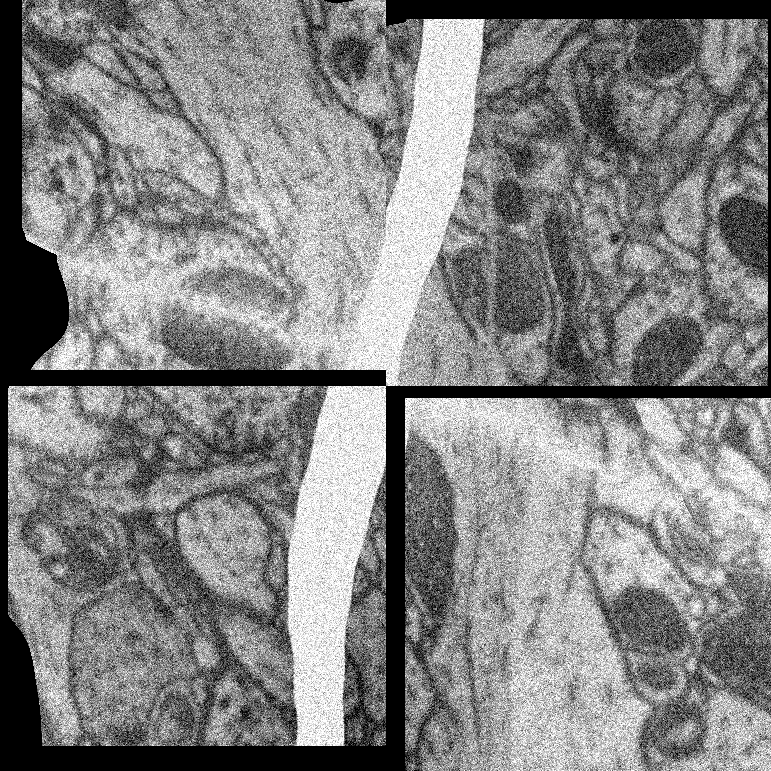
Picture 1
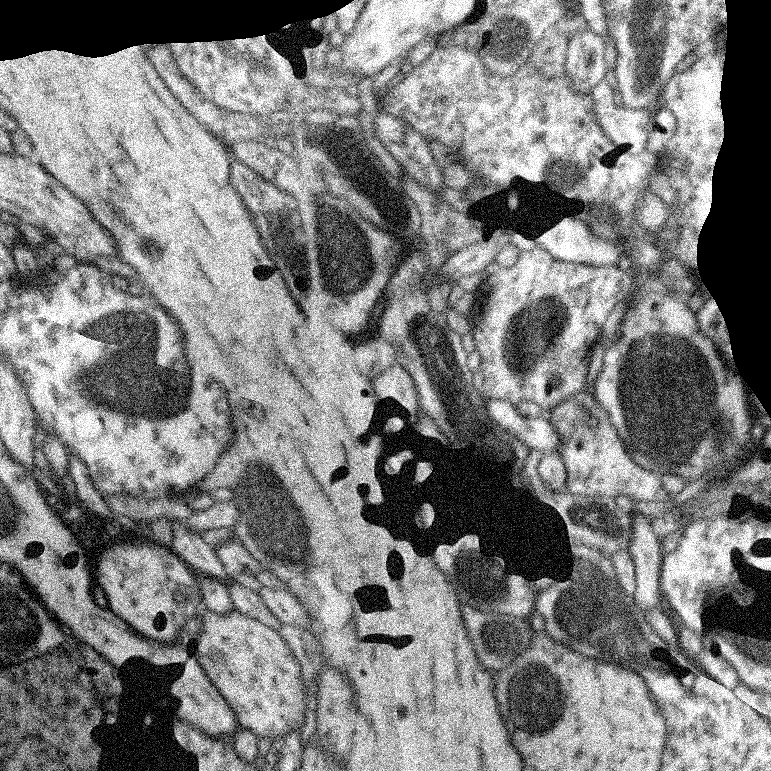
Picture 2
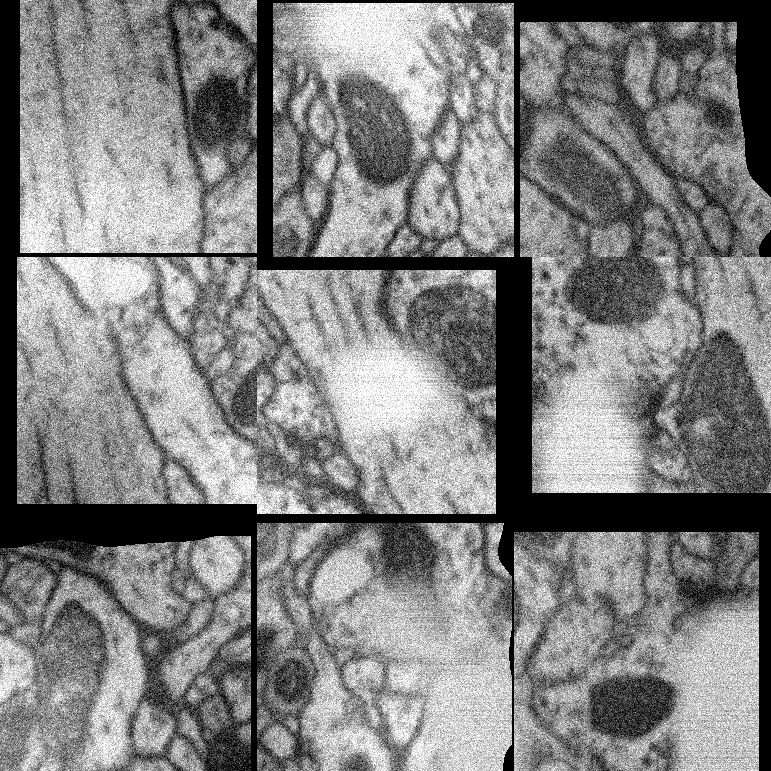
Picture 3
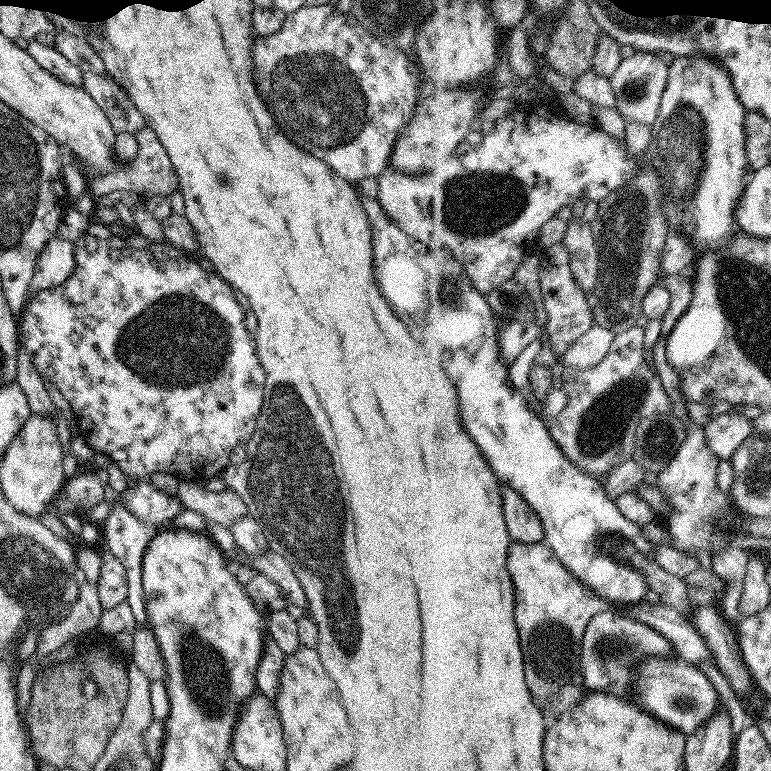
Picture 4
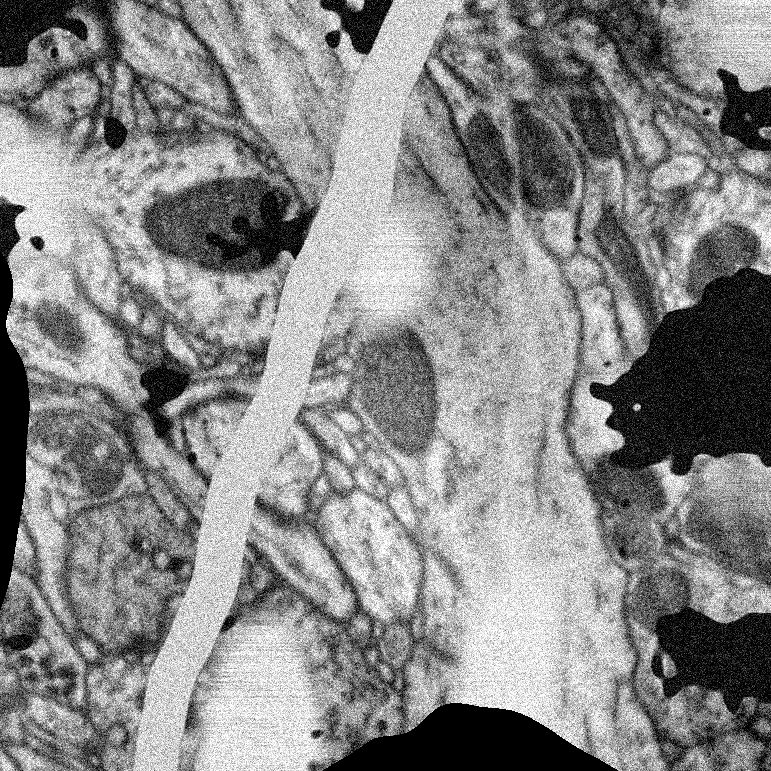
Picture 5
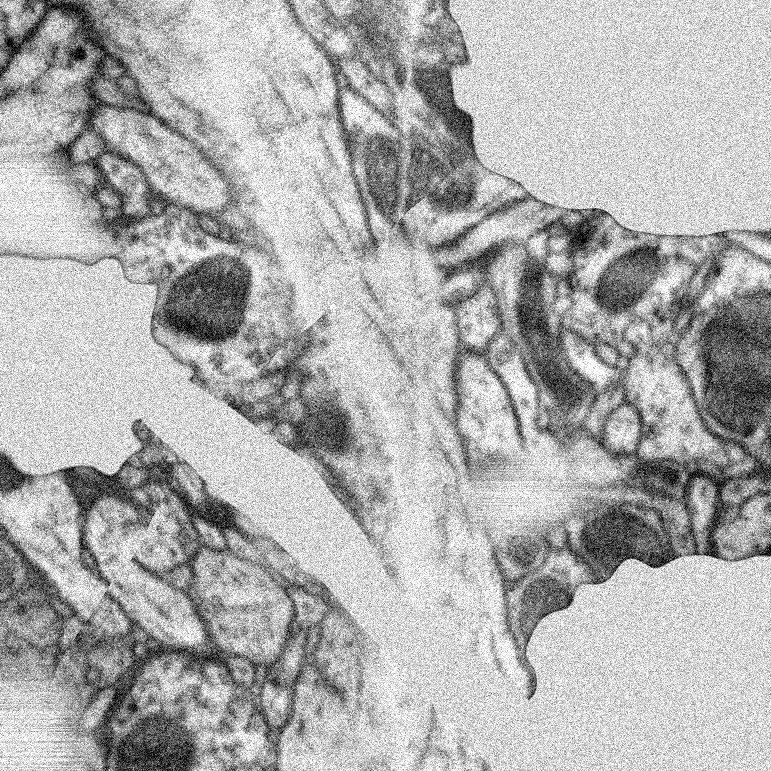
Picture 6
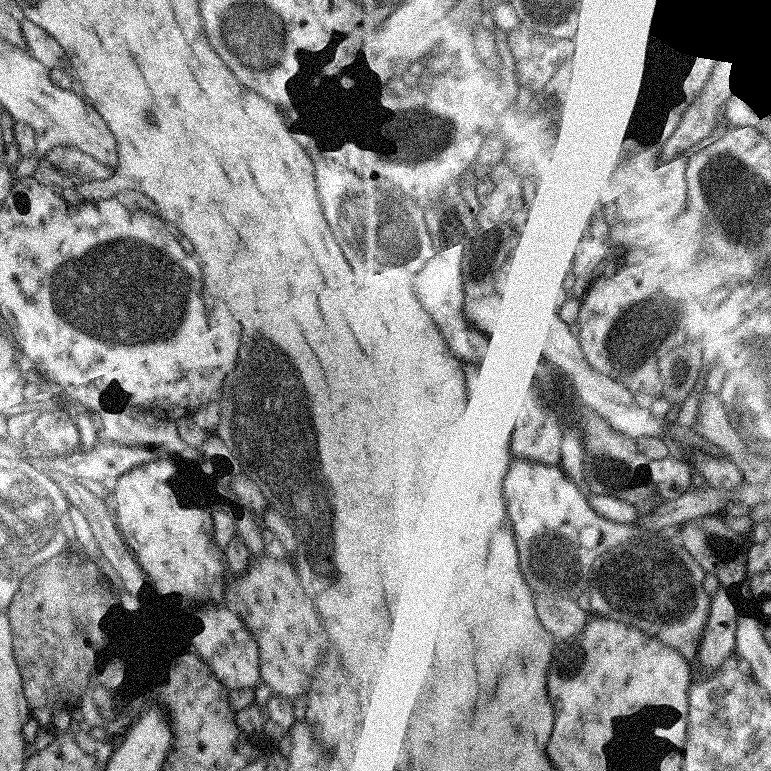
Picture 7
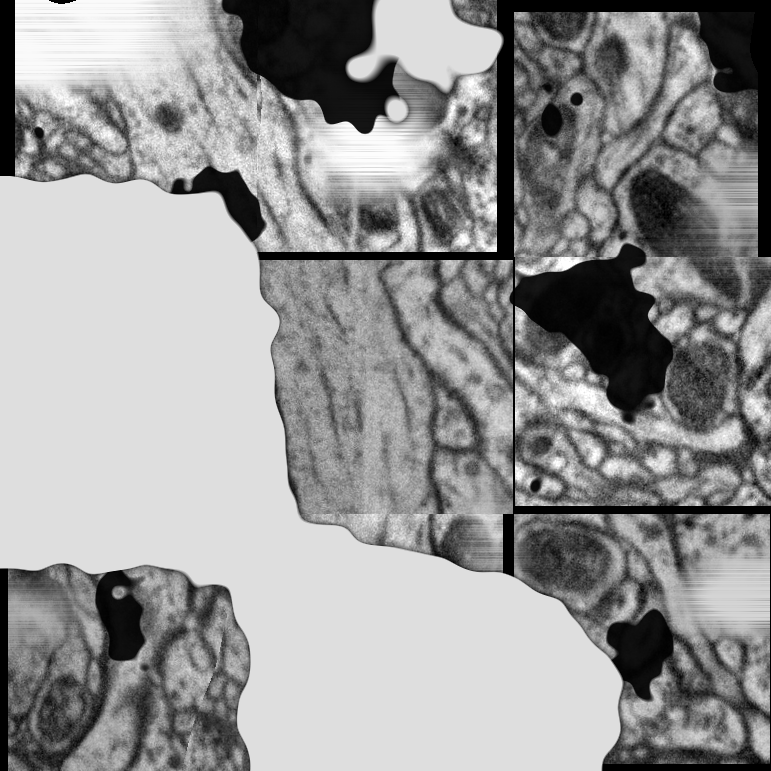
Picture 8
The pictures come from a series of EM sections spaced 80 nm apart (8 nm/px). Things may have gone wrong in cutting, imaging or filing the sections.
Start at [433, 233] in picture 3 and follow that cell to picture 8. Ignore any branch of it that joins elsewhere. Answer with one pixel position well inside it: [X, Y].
[188, 673]

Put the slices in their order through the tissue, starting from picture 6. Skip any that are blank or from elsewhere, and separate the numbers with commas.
6, 2, 5, 1, 7, 8, 4, 3

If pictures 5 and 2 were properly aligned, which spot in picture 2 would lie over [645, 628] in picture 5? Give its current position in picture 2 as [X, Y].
[524, 731]

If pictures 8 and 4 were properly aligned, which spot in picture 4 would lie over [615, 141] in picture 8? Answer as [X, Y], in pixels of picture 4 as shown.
[688, 215]

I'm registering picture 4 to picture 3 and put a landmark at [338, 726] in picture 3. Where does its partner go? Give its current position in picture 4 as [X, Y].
[695, 488]

